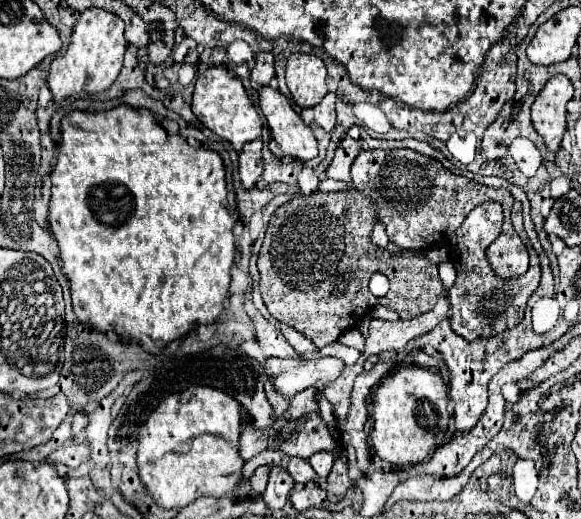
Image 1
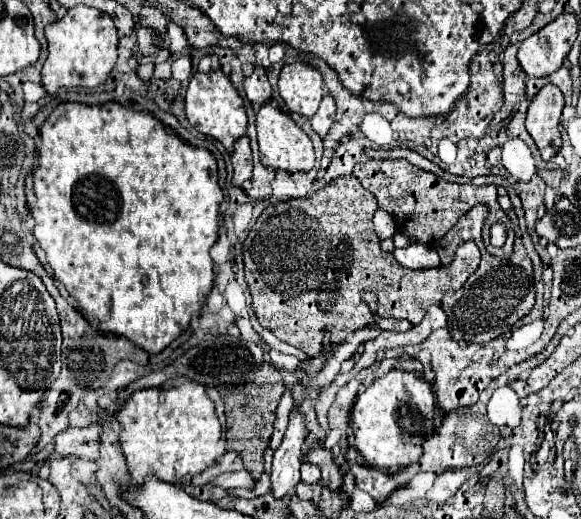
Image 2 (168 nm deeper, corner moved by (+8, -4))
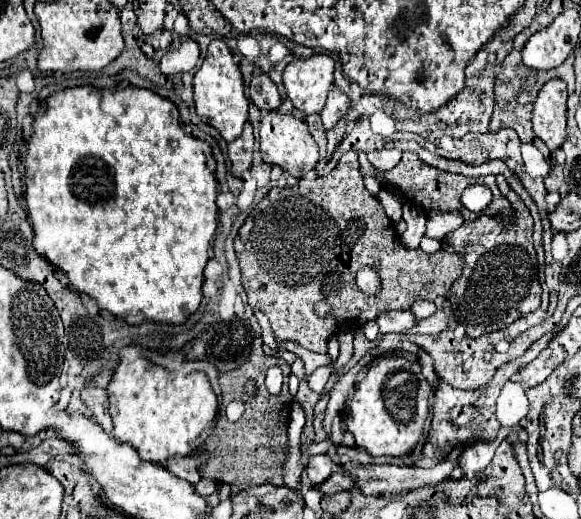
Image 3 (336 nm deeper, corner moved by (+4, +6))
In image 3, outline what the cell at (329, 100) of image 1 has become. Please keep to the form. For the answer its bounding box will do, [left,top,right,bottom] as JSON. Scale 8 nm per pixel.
[321,89,349,129]

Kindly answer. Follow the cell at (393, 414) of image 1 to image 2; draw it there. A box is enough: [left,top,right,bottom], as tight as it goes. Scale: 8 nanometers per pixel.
[351,369,435,469]

